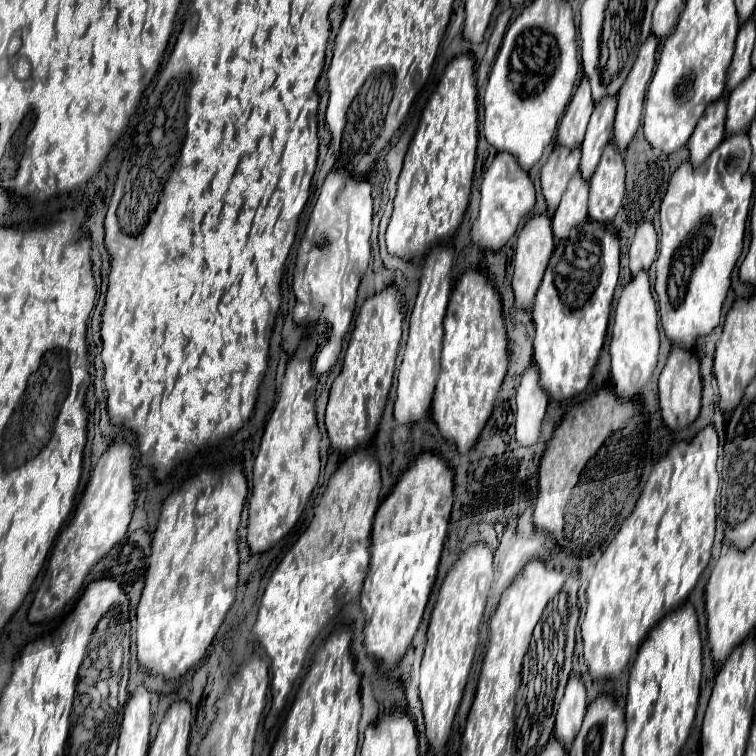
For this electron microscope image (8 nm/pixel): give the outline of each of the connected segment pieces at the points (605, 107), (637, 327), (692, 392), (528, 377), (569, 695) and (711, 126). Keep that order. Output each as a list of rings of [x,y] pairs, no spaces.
[[[605,96],[595,104],[595,112],[591,114],[583,144],[581,144],[581,174],[585,180],[591,178],[599,164],[599,156],[603,148],[611,140],[613,132],[613,120],[615,120],[615,108],[617,108],[617,98],[615,96]]]
[[[639,272],[631,278],[631,282],[623,288],[621,298],[615,308],[615,324],[613,324],[613,338],[609,346],[611,354],[611,378],[615,382],[615,394],[623,400],[635,398],[639,390],[651,378],[657,366],[659,354],[659,330],[657,330],[657,306],[651,296],[651,286],[647,272]]]
[[[673,348],[667,364],[659,376],[659,408],[665,426],[671,430],[689,426],[701,408],[701,376],[699,376],[699,358],[685,350],[685,348]]]
[[[529,366],[517,388],[517,414],[515,438],[521,446],[531,446],[539,440],[539,428],[547,408],[547,394],[539,386],[539,370]]]
[[[569,676],[563,700],[559,702],[557,708],[557,722],[555,722],[555,736],[565,748],[569,748],[573,738],[577,736],[585,708],[587,708],[587,698],[581,676]]]
[[[721,96],[719,100],[711,102],[705,108],[695,132],[689,138],[689,162],[699,166],[725,138],[725,114],[727,114],[727,98]]]

